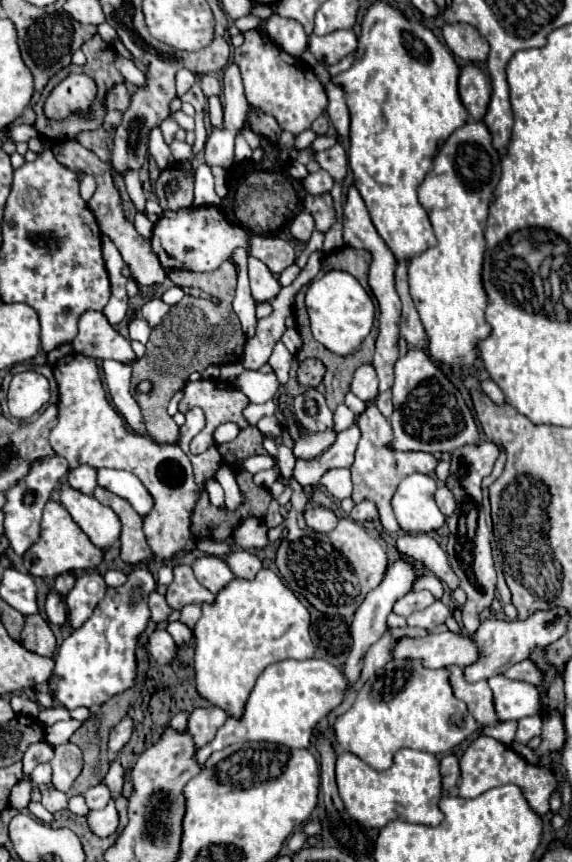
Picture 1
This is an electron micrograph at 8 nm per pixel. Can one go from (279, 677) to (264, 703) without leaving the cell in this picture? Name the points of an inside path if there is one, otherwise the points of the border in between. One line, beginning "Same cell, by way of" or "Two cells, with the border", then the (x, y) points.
Same cell, by way of (264, 689)

